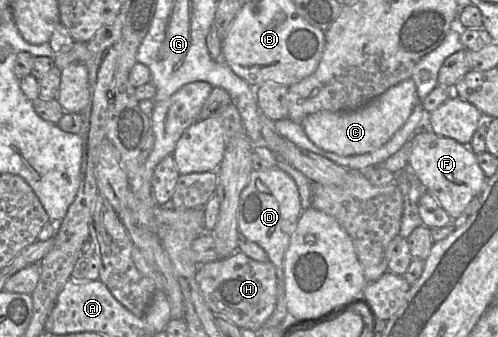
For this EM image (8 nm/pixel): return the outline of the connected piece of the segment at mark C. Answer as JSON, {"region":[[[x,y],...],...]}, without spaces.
{"region":[[[412,79],[404,80],[364,106],[347,112],[321,110],[306,116],[300,123],[308,138],[319,148],[340,156],[372,152],[384,145],[406,122],[419,102]]]}

